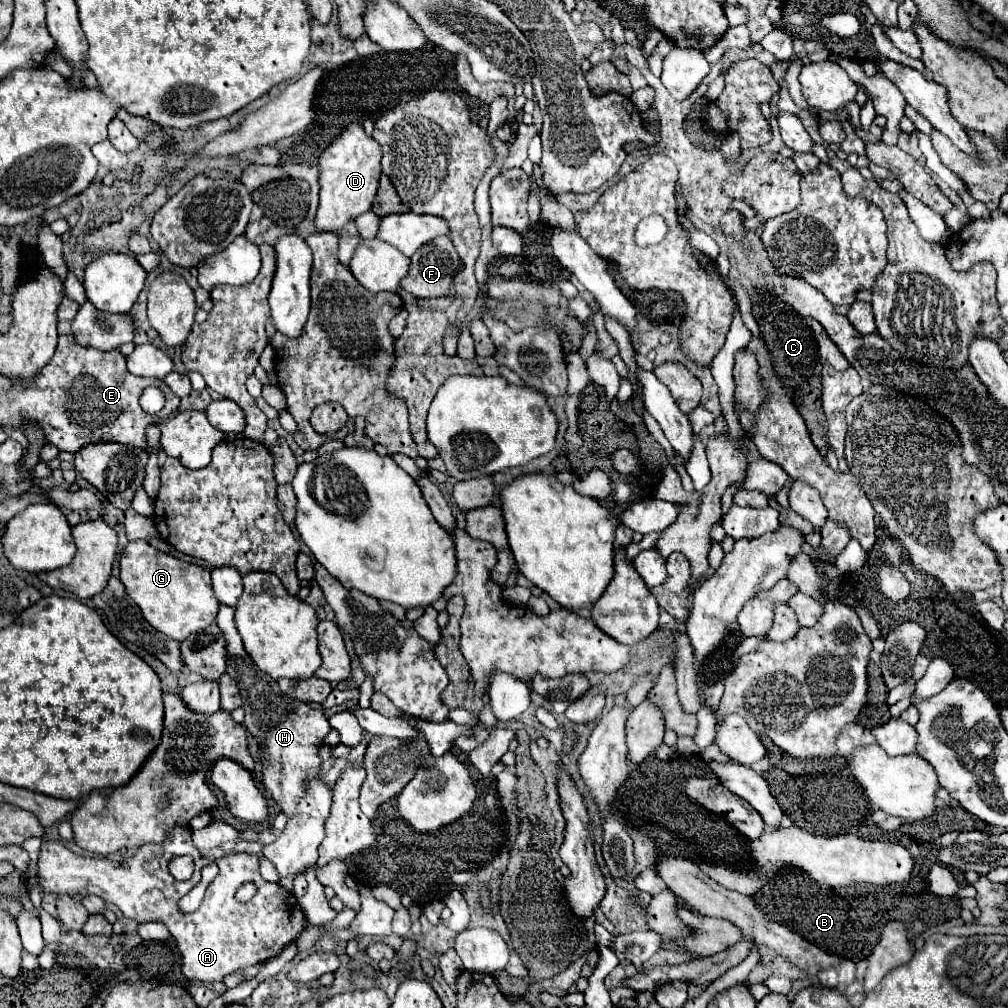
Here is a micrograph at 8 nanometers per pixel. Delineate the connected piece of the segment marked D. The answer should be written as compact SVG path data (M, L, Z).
M352 123L342 135L320 155L320 205L314 217L318 231L340 233L346 223L372 209L380 179L380 145L368 137L362 125Z

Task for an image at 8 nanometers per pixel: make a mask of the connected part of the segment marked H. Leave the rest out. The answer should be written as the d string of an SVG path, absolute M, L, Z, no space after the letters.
M220 605L216 625L224 633L224 639L228 641L228 661L226 661L226 673L234 677L238 683L246 719L244 725L248 725L250 735L264 751L264 787L272 795L272 799L280 805L282 811L290 815L290 821L282 835L262 849L262 855L270 859L280 875L296 875L302 873L306 865L314 865L318 859L318 847L324 839L324 823L330 813L332 803L332 791L316 781L316 773L320 769L320 741L330 731L330 725L320 709L310 709L306 703L292 699L290 695L282 693L278 689L278 683L268 677L266 673L260 673L256 669L254 661L244 651L244 645L240 641L236 623L234 623L234 609L228 605Z

